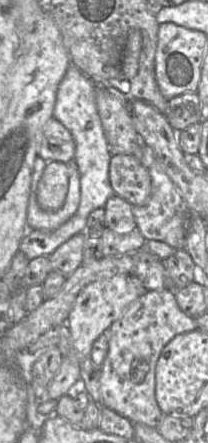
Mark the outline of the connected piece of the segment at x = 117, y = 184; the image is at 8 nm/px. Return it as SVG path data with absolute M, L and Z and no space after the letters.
M113 154L109 179L115 194L132 206L144 205L148 201L151 192L150 174L135 155Z

